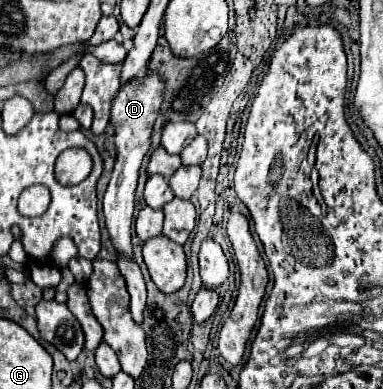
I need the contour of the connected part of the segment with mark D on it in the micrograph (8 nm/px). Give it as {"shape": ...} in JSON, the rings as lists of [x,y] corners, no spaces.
{"shape":[[[139,75],[131,81],[131,85],[125,85],[119,89],[117,97],[113,99],[111,107],[111,121],[115,125],[115,145],[117,145],[117,163],[109,181],[109,187],[105,191],[103,199],[103,213],[105,213],[105,225],[109,229],[111,243],[117,251],[117,255],[133,261],[133,247],[131,247],[131,221],[133,221],[133,193],[137,187],[137,175],[143,155],[147,153],[151,145],[151,129],[153,121],[157,117],[157,109],[161,105],[163,95],[163,83],[157,75]]]}

